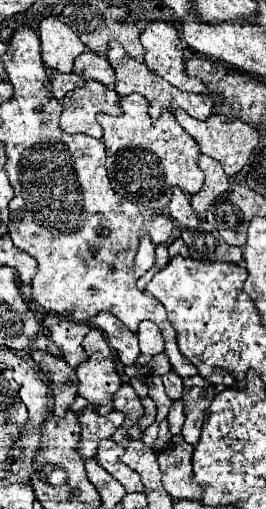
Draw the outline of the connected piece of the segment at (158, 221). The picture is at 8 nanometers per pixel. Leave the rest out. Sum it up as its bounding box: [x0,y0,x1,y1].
[148,216,174,244]

